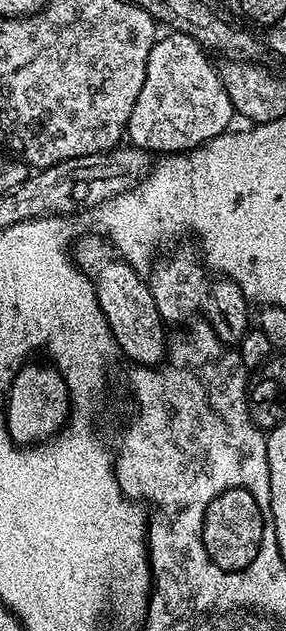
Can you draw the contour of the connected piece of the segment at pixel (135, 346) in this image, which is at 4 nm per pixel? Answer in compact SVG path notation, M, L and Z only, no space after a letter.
M94 233L83 234L80 238L78 235L74 239L73 261L95 284L95 295L107 326L111 329L118 353L122 357L124 354L135 366L158 366L168 352L169 337L161 312L157 312L153 292L148 288L144 275L119 257L115 247L102 233Z

